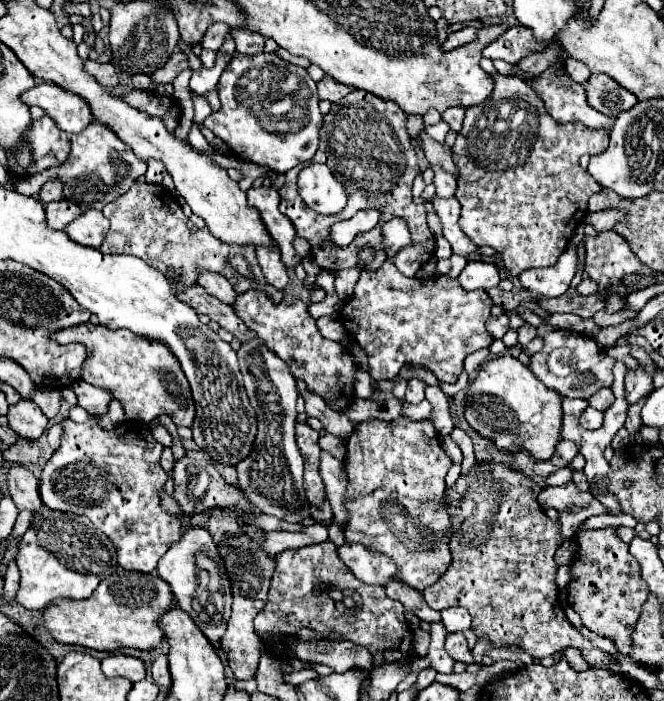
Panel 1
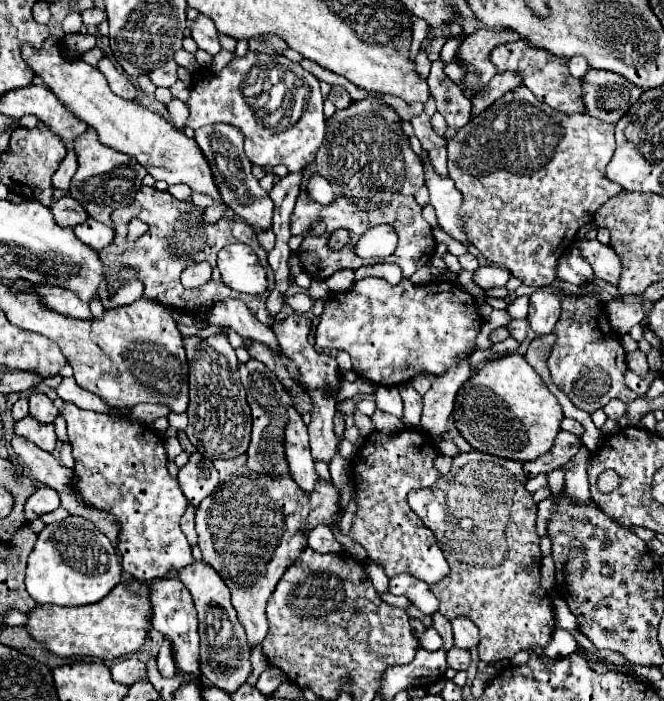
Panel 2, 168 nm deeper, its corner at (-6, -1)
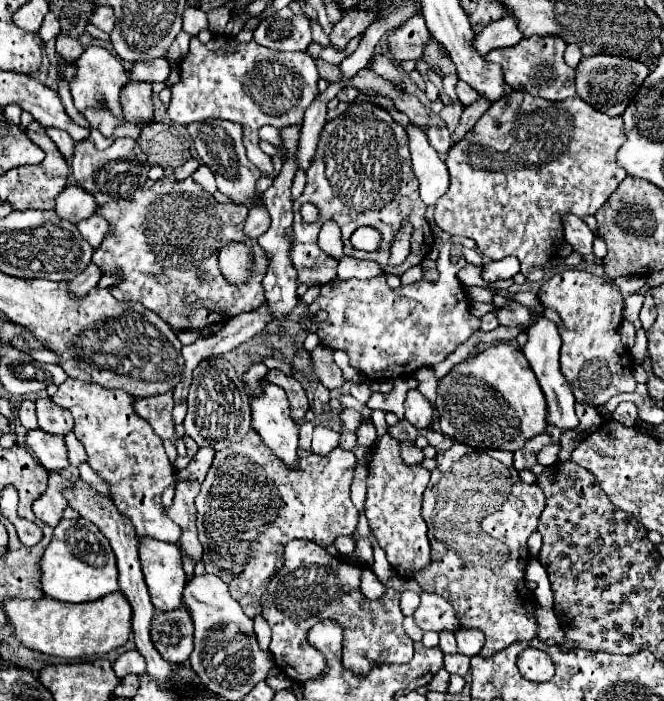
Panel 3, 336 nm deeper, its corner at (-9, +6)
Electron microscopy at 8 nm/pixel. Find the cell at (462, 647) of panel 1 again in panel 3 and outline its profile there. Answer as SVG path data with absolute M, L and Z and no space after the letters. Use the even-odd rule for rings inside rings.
M451 654L451 656L445 656L445 670L447 670L449 674L465 676L467 670L469 670L469 662L471 662L469 656L463 656L463 654Z

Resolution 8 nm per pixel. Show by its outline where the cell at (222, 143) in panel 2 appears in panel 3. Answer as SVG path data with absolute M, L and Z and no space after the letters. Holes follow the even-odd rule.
M207 120L207 122L193 122L187 126L189 138L197 150L199 160L203 160L211 172L217 178L217 188L221 194L229 196L235 204L255 204L255 200L261 200L261 194L257 192L257 178L261 178L261 172L251 164L245 156L243 148L243 132L241 126L227 120Z

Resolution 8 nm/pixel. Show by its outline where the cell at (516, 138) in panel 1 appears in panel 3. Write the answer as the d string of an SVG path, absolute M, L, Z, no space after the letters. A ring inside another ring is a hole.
M515 88L507 90L507 96L503 96L503 100L497 100L495 104L489 106L489 110L477 120L477 124L471 128L471 132L467 132L467 136L459 142L455 142L449 152L447 152L447 158L445 158L445 164L449 168L449 174L451 174L451 186L447 190L445 196L441 196L435 204L435 222L449 234L455 234L455 236L467 236L467 238L473 238L477 242L477 248L479 252L489 258L489 260L501 260L505 256L515 256L519 258L521 262L521 274L527 278L527 280L543 280L545 276L545 270L543 266L553 260L559 252L559 248L563 246L565 238L563 238L563 216L565 214L575 214L579 218L585 218L585 216L591 216L595 214L607 200L609 196L615 192L617 184L623 182L623 178L627 176L627 172L617 164L615 160L615 154L619 150L619 146L625 142L625 134L623 134L623 120L619 116L611 118L599 110L595 110L591 104L583 102L581 98L567 98L563 102L551 102L551 100L543 100L539 96L531 96L527 92L519 92Z

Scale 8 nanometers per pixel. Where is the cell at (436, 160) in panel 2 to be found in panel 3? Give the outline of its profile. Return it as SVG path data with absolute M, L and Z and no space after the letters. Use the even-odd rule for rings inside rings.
M431 126L431 128L427 130L427 136L429 136L431 146L433 146L441 156L445 156L445 152L451 148L449 130L447 130L447 128L435 128L435 126Z

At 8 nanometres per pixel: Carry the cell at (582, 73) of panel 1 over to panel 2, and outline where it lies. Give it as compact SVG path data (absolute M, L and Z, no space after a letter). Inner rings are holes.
M574 55L570 61L568 61L568 67L570 67L570 73L574 75L574 77L582 77L590 67L588 67L588 63L586 63L586 59L582 57L582 55Z

